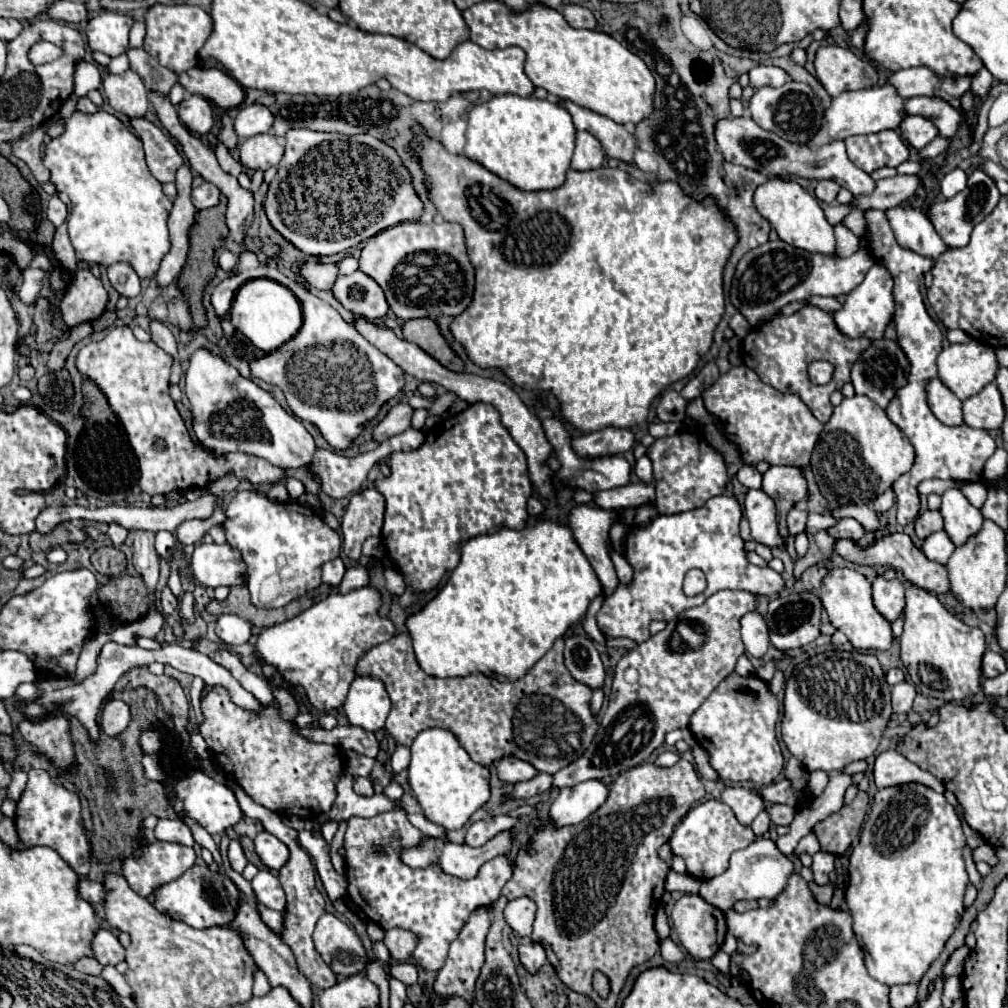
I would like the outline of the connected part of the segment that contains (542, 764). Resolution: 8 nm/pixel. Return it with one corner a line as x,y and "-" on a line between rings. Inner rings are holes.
407,633
395,635
389,641
369,649
365,657
357,663
357,675
375,675
379,677
391,699
391,713
387,717
385,729
393,735
397,745
411,747
415,737
429,727
443,727
457,733
463,749
473,757
473,761
481,765
491,765
503,757
517,757
521,761
531,763
541,773
557,773
569,763
577,761
585,749
591,745
599,725
591,713
591,697
593,689
585,683
579,683
571,677
569,669
563,663
563,639
557,639
555,645
535,663
535,667
517,681
497,681
485,675
469,675
469,677
453,677
453,679
437,679
427,675
413,653
411,637

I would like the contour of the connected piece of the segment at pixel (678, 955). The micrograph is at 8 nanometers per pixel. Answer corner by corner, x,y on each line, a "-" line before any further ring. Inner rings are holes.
671,937
661,941
661,955
663,955
665,961
671,961
671,963
677,963
677,961
685,959
685,955
681,953
681,949
677,947
677,943

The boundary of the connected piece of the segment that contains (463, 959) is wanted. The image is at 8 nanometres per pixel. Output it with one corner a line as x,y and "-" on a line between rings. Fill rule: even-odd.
481,905
481,907
477,907
477,909
469,915
469,919
467,919
465,927
461,929
459,937
451,943
449,957
447,957
443,969
439,971
439,975
437,975
435,983
433,983
435,993
439,993
439,995
443,995
443,997
447,997
447,995
461,995
461,997
465,997
467,1001
473,999
477,973
481,971
481,965
483,965
483,961
485,961
485,955
483,955
483,951
485,951
485,935
487,935
487,929
489,929
489,925
491,925
491,919
493,919
493,909
491,909
491,905

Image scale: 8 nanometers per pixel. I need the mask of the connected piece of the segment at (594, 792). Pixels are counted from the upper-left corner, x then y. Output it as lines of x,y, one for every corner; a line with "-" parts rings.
591,779
581,785
561,789
549,811
551,827
569,827
585,821
593,811
601,807
607,797
607,787
603,781

